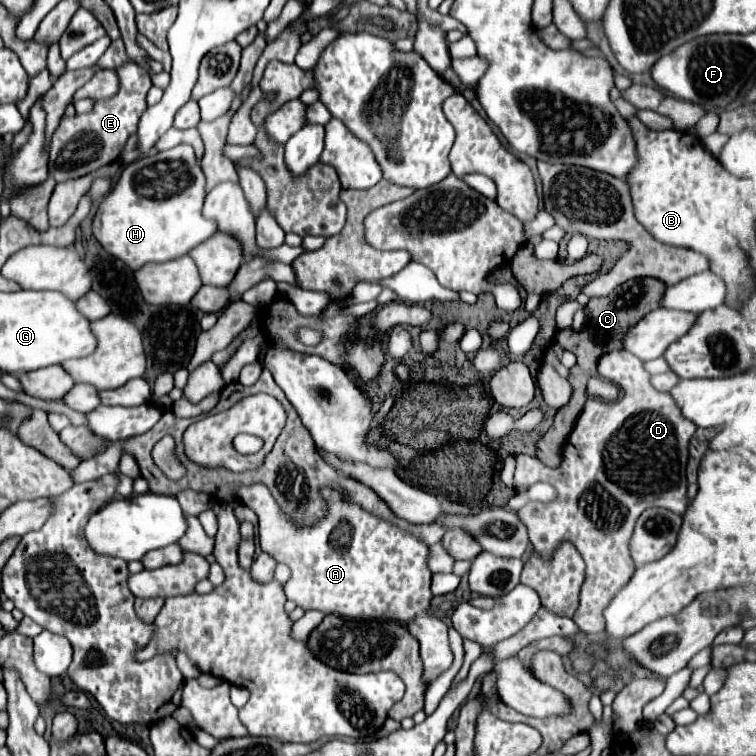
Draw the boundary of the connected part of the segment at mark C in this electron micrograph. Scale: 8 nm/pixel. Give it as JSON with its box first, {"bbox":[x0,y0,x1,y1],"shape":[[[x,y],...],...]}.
{"bbox":[556,277,666,403],"shape":[[[640,277],[640,279],[630,279],[624,285],[620,285],[612,295],[606,297],[594,297],[588,301],[586,305],[586,325],[580,333],[576,331],[558,331],[556,333],[556,343],[562,345],[564,349],[572,351],[578,361],[576,367],[570,369],[570,383],[574,387],[572,399],[576,399],[578,403],[586,401],[586,383],[590,377],[598,375],[596,365],[598,359],[604,353],[610,351],[618,351],[624,347],[624,337],[626,333],[650,311],[658,309],[662,305],[662,295],[666,291],[666,285],[654,277]]]}

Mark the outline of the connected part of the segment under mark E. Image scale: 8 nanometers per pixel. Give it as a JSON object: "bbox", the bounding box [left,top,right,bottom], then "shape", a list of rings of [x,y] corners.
{"bbox":[48,63,152,183],"shape":[[[124,63],[116,67],[116,73],[120,87],[114,97],[96,101],[92,111],[88,113],[76,113],[60,121],[60,127],[56,129],[50,143],[48,163],[48,175],[54,177],[56,183],[84,177],[100,167],[114,163],[124,151],[124,145],[130,135],[136,133],[140,115],[146,111],[146,93],[152,87],[152,81],[148,73],[142,73],[142,69],[138,69],[138,65],[134,63]]]}

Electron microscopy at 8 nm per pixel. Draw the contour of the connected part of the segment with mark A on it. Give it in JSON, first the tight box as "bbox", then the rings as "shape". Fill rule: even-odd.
{"bbox":[236,483,452,683],"shape":[[[264,483],[240,485],[236,487],[238,499],[250,507],[258,515],[258,533],[260,533],[260,547],[268,553],[274,553],[280,563],[286,563],[292,571],[290,581],[284,585],[286,597],[296,601],[296,605],[304,609],[318,609],[322,613],[334,613],[340,617],[350,619],[396,619],[408,627],[408,631],[420,643],[420,657],[424,661],[424,679],[430,683],[442,671],[452,665],[452,649],[448,643],[448,627],[444,621],[432,621],[434,617],[428,615],[428,605],[432,599],[430,593],[430,577],[432,571],[428,569],[428,555],[430,547],[414,537],[412,533],[380,519],[354,505],[342,497],[332,487],[322,487],[322,499],[326,501],[326,515],[312,523],[312,525],[296,525],[294,517],[290,517],[272,497],[270,489]]]}

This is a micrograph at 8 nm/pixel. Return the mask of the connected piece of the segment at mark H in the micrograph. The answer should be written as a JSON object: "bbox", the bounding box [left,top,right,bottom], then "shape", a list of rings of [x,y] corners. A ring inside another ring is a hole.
{"bbox":[92,145,218,271],"shape":[[[178,145],[130,163],[110,191],[110,197],[98,207],[92,229],[110,255],[136,271],[150,261],[162,263],[188,255],[218,231],[218,223],[202,215],[204,197],[206,175],[194,147]]]}

